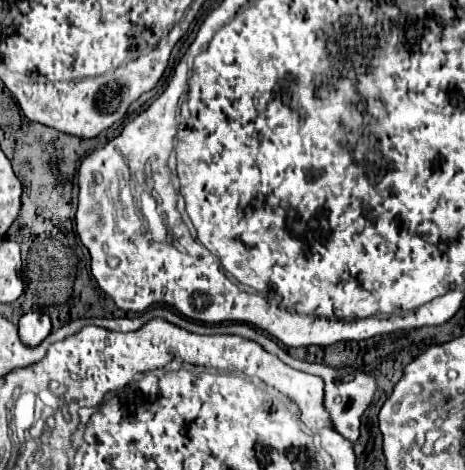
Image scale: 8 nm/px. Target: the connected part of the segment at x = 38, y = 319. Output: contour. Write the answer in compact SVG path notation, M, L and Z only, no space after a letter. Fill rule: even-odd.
M37 310L37 312L27 312L21 320L19 320L19 340L29 346L35 348L39 346L51 332L51 320L45 312Z

